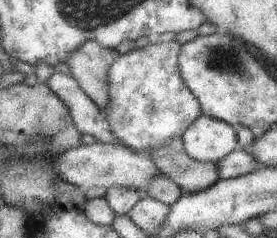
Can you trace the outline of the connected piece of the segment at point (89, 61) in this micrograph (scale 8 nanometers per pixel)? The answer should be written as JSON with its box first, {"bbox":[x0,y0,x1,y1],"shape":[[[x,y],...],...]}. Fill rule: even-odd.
{"bbox":[67,40,119,108],"shape":[[[87,40],[67,56],[70,74],[99,108],[105,108],[109,102],[107,72],[119,55],[117,50],[103,48],[95,40]]]}

